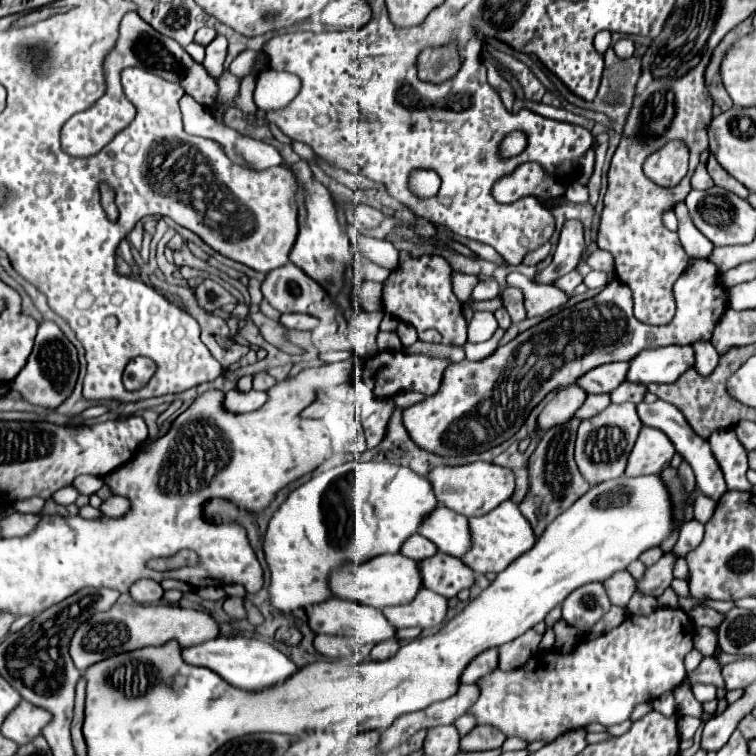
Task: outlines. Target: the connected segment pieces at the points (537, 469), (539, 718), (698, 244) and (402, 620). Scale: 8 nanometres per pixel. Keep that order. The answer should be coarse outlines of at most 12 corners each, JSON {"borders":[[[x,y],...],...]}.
{"borders":[[[580,418],[550,428],[530,456],[520,512],[536,536],[590,484],[574,462]],[[680,608],[556,664],[494,670],[470,708],[526,742],[620,724],[686,678]],[[686,204],[676,206],[678,238],[690,258],[708,258],[714,246],[692,224]],[[420,588],[412,602],[382,610],[394,628],[438,628],[446,598]]]}

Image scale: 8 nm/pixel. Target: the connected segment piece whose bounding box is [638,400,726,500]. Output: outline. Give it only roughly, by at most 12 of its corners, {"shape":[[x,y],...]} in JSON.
{"shape":[[664,400],[638,404],[642,424],[658,428],[692,466],[698,490],[720,500],[722,470],[708,440]]}

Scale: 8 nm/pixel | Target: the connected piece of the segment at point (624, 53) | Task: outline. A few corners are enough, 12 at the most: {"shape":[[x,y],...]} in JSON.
{"shape":[[618,40],[614,48],[618,58],[634,54],[632,40]]}

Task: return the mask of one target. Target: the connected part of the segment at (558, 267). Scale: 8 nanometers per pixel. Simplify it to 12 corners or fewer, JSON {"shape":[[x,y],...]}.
{"shape":[[564,222],[554,260],[534,282],[554,285],[574,270],[584,252],[584,230]]}

